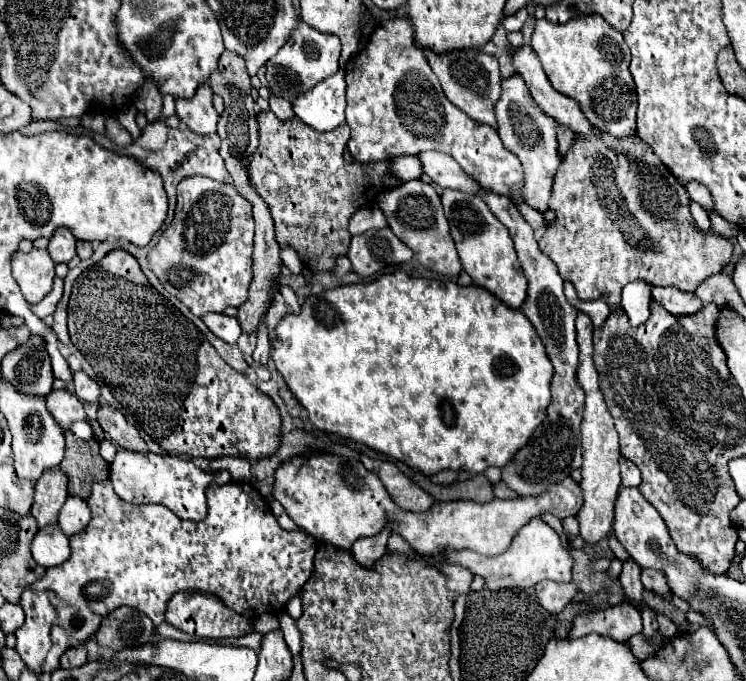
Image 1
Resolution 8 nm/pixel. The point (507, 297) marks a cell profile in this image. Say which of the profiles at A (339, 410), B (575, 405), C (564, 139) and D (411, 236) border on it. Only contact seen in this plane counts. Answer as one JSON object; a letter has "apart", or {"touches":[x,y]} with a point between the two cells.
{"A":{"touches":[495,296]},"B":{"touches":[507,230]},"C":"apart","D":{"touches":[450,232]}}

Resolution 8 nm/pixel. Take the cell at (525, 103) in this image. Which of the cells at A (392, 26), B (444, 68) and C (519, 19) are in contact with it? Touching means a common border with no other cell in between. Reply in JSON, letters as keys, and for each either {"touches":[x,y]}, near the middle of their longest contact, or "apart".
{"A":{"touches":[514,155]},"B":{"touches":[496,102]},"C":"apart"}

